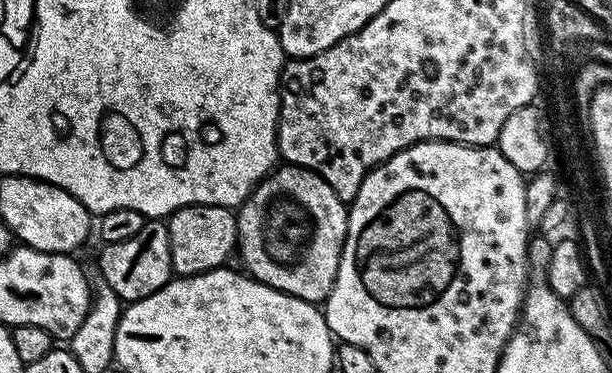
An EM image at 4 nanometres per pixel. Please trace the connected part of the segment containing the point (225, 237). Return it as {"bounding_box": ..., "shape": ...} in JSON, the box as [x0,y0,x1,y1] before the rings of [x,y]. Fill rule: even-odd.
{"bounding_box":[166,204,239,277],"shape":[[[190,204],[172,212],[166,221],[172,273],[176,277],[196,276],[224,267],[239,242],[235,217],[232,209],[216,204]]]}

